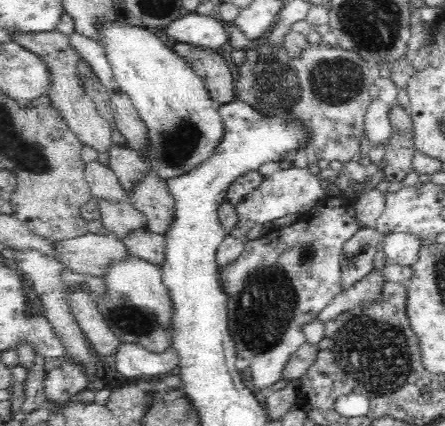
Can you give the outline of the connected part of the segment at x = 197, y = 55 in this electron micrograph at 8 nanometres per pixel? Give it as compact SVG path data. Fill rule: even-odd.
M173 43L171 47L203 78L213 101L219 106L234 101L235 68L228 56L220 51L189 46L187 43Z

